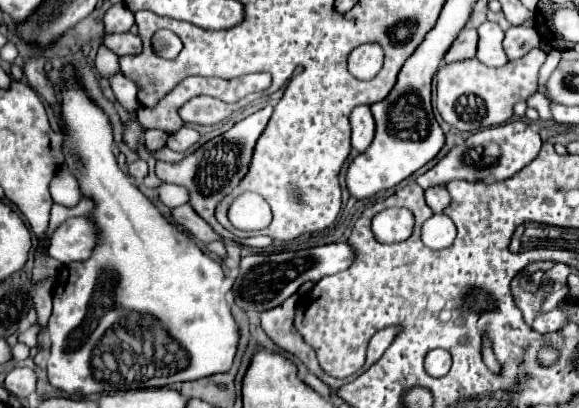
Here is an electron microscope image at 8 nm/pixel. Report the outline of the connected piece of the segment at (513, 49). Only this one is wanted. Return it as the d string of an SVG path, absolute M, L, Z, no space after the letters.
M512 26L506 32L506 38L502 42L504 52L508 60L518 60L532 48L539 48L548 54L552 50L549 42L546 43L534 28L524 28L524 26Z

